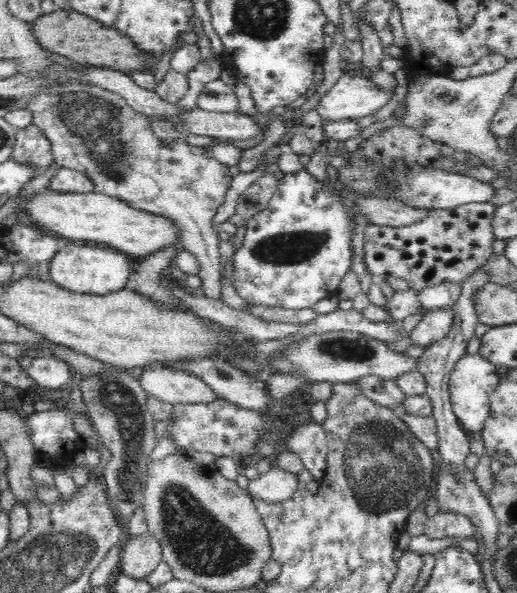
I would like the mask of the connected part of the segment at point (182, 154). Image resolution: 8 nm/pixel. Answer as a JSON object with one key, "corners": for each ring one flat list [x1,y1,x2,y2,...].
{"corners":[[65,82,41,89,26,106,32,114,32,123,49,139,57,168,78,170,95,183,95,193,115,197,133,209,148,211,150,214,166,217,179,229,180,242,192,252,199,262,200,287,204,297,221,300,222,268,219,247,224,236,213,228,213,218,231,186,233,175,229,166,211,158,206,148,188,145,185,137,175,142,161,142,154,133,150,117,137,112,120,95,113,91,83,82]]}

